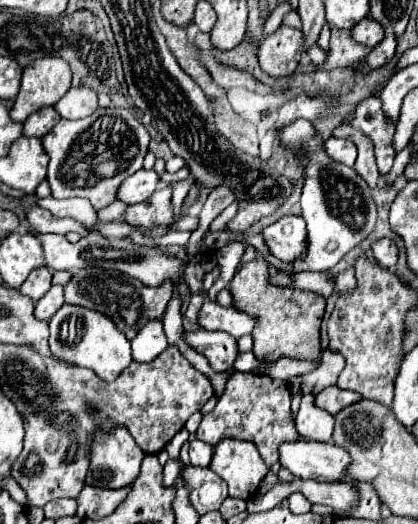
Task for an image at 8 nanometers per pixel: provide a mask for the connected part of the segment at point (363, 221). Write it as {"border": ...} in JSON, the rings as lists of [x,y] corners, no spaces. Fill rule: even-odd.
{"border":[[[298,119],[292,125],[284,127],[278,137],[292,147],[308,145],[308,165],[304,169],[306,183],[300,199],[302,217],[308,229],[308,255],[306,259],[297,259],[292,264],[259,250],[257,257],[265,259],[277,269],[294,267],[298,271],[328,271],[334,267],[334,261],[340,261],[340,257],[344,257],[354,245],[364,241],[364,237],[368,237],[370,231],[374,229],[376,205],[372,201],[372,193],[366,181],[352,167],[340,165],[326,155],[320,135],[316,135],[310,121]]]}

